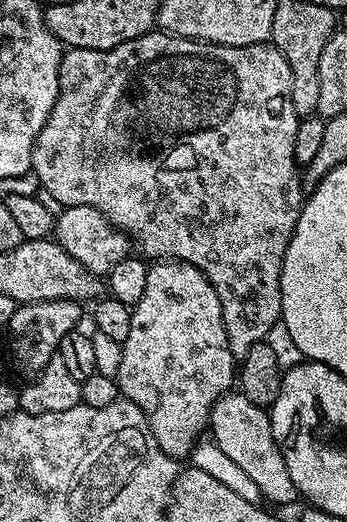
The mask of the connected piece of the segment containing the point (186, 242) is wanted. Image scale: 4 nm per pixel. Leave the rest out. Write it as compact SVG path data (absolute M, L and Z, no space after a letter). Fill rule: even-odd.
M151 32L136 40L116 44L116 48L111 50L70 48L62 55L58 99L40 136L36 136L30 168L33 177L38 177L39 184L59 202L59 207L96 208L117 230L123 230L132 239L139 255L150 260L187 262L200 268L212 284L216 296L220 296L224 328L228 332L228 348L236 360L241 360L248 356L248 351L255 344L266 341L268 332L282 317L280 268L284 264L284 252L296 228L304 201L300 163L294 159L296 128L300 121L300 114L294 111L294 94L296 87L292 84L292 68L288 68L288 60L273 44L218 46L215 42L199 42L193 38L179 38L176 34Z

